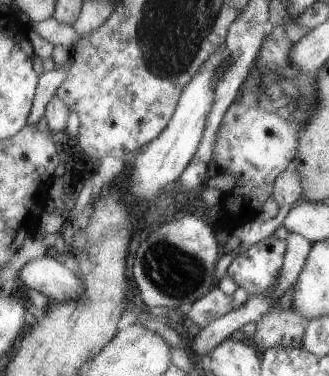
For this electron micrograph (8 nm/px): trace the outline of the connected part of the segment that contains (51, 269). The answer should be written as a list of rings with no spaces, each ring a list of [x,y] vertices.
[[[52,253],[28,261],[18,277],[26,288],[45,294],[52,302],[78,300],[86,290],[83,280],[70,262],[61,263]]]

